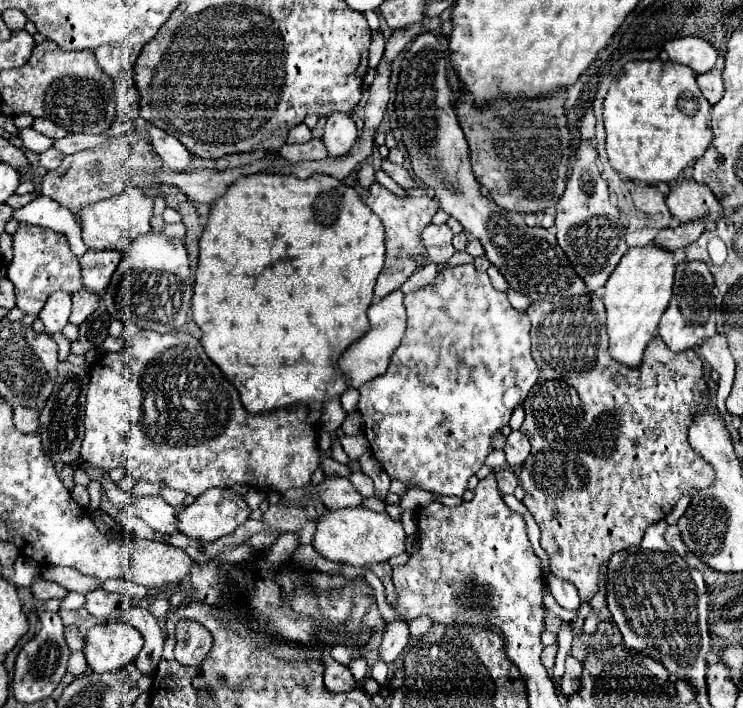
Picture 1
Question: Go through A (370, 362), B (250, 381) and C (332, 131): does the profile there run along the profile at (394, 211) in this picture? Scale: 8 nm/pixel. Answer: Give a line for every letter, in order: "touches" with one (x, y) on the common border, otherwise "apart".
A: touches (387, 294)
B: touches (384, 244)
C: apart

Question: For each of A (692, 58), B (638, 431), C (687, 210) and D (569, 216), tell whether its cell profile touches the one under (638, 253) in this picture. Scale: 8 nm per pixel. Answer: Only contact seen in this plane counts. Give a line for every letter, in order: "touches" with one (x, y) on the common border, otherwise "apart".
A: apart
B: touches (608, 341)
C: apart
D: touches (615, 267)

